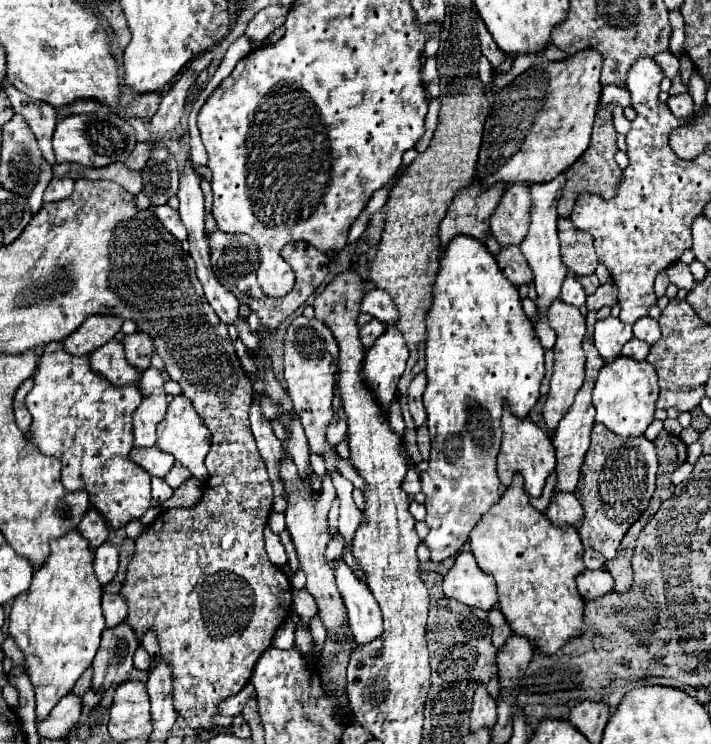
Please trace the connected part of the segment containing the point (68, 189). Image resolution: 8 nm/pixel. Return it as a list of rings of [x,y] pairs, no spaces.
[[[63,177],[63,179],[51,179],[51,183],[45,189],[45,201],[63,201],[65,197],[69,197],[73,193],[73,185],[75,181],[71,177]]]

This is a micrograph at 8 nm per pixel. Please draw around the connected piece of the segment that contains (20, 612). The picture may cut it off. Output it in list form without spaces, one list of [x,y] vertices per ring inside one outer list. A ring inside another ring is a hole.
[[[79,531],[51,543],[51,555],[35,573],[31,587],[21,593],[9,615],[9,635],[25,655],[25,671],[37,699],[37,721],[67,695],[93,663],[105,619],[101,613],[101,585],[93,573],[93,553]]]

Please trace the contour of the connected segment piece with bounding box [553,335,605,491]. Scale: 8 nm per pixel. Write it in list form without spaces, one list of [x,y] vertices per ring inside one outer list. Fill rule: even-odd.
[[[589,335],[583,341],[583,351],[585,351],[585,357],[587,357],[583,387],[575,395],[575,401],[573,401],[571,409],[563,415],[563,419],[559,421],[559,427],[555,429],[555,435],[553,435],[553,445],[557,449],[557,467],[555,467],[555,471],[557,471],[557,487],[555,487],[555,491],[573,491],[575,489],[577,479],[579,479],[579,469],[581,469],[581,463],[583,463],[583,457],[585,457],[585,453],[589,449],[591,429],[595,425],[595,407],[591,403],[591,389],[593,389],[595,379],[597,379],[597,373],[599,373],[599,369],[603,367],[605,361],[601,361],[601,355],[597,353],[597,349],[593,345],[593,339]]]

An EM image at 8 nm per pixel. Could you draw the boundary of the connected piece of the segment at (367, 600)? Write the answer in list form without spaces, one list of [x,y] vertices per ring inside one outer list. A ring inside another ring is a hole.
[[[337,559],[333,563],[333,571],[337,589],[349,611],[349,623],[355,635],[355,643],[373,641],[383,633],[381,609],[373,593],[361,579],[357,579],[357,575],[351,571],[351,567],[347,567],[343,559]]]

